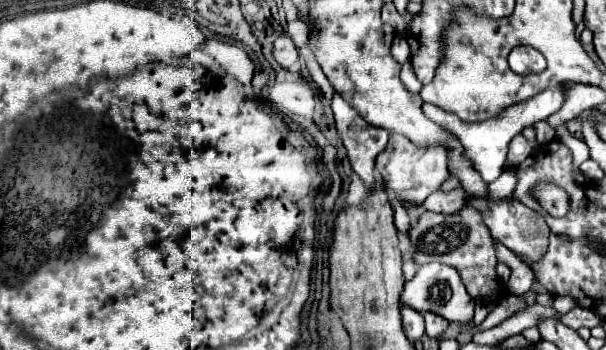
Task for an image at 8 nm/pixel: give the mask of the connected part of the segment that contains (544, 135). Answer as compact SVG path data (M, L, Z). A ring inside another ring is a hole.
M540 121L532 125L536 130L536 140L539 145L548 143L556 137L556 132L546 121Z

